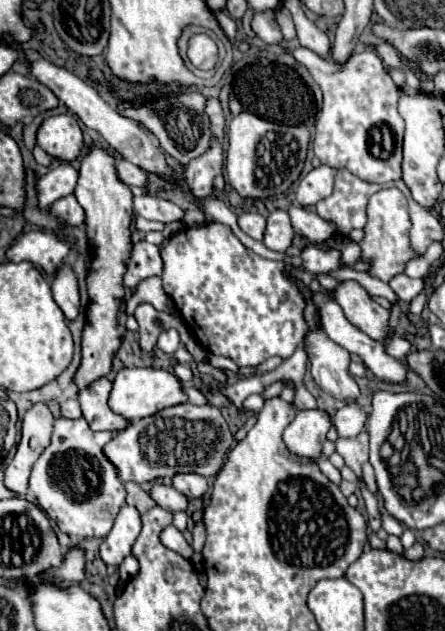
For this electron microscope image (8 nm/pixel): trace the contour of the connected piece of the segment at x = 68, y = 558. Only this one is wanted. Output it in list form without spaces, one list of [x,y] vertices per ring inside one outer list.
[[[78,547],[76,549],[70,549],[64,555],[62,565],[58,569],[46,571],[44,575],[56,575],[62,581],[62,585],[80,583],[84,579],[84,553]]]

